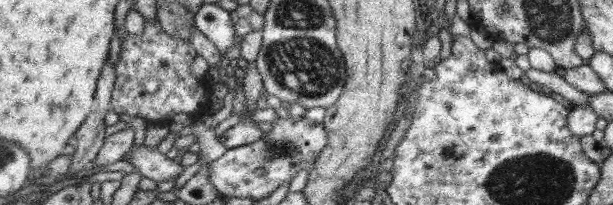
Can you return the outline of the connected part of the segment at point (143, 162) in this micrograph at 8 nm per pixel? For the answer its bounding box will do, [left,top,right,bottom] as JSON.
[128,144,183,183]

